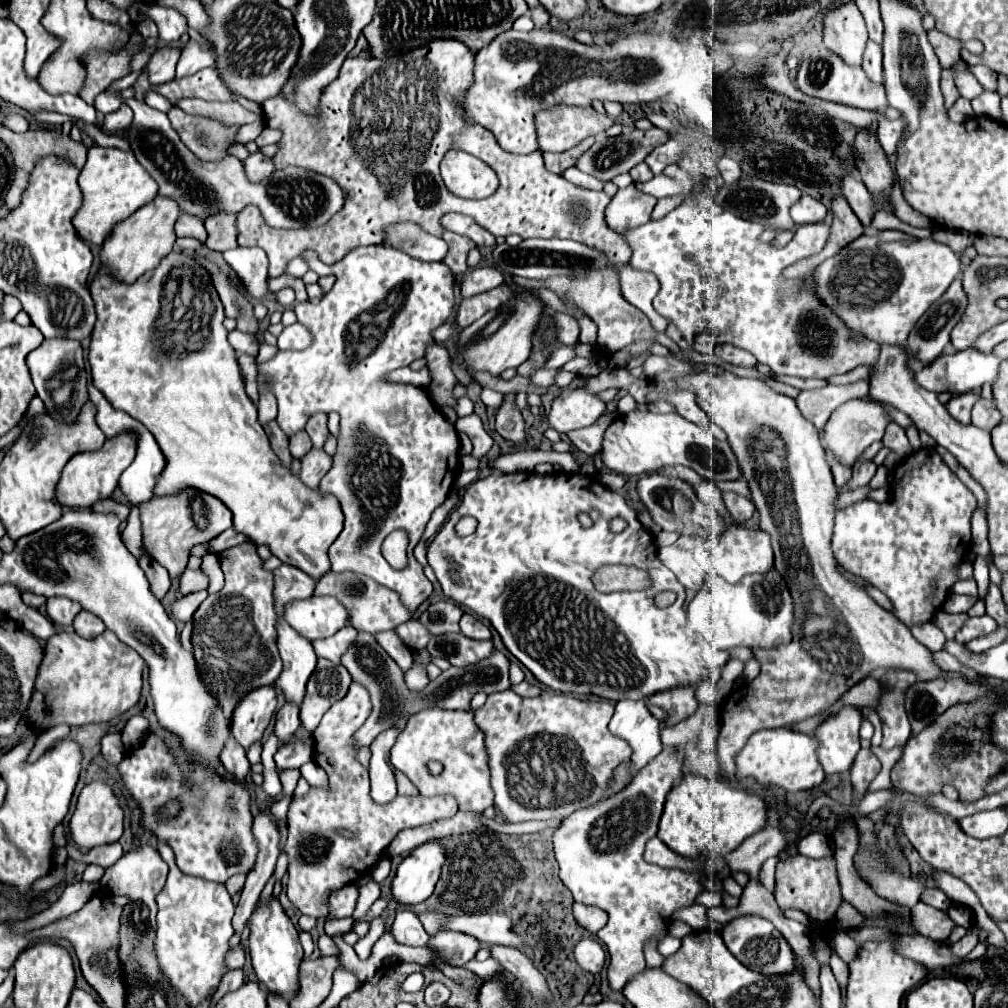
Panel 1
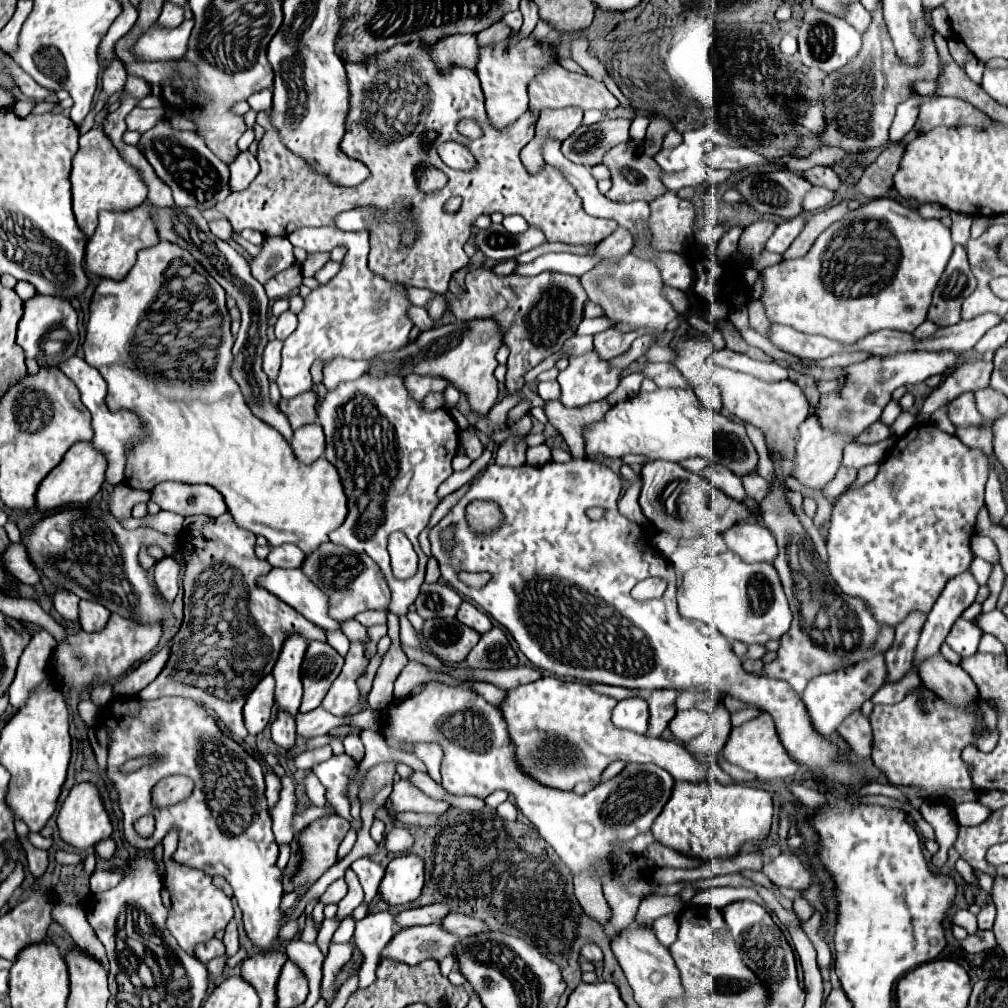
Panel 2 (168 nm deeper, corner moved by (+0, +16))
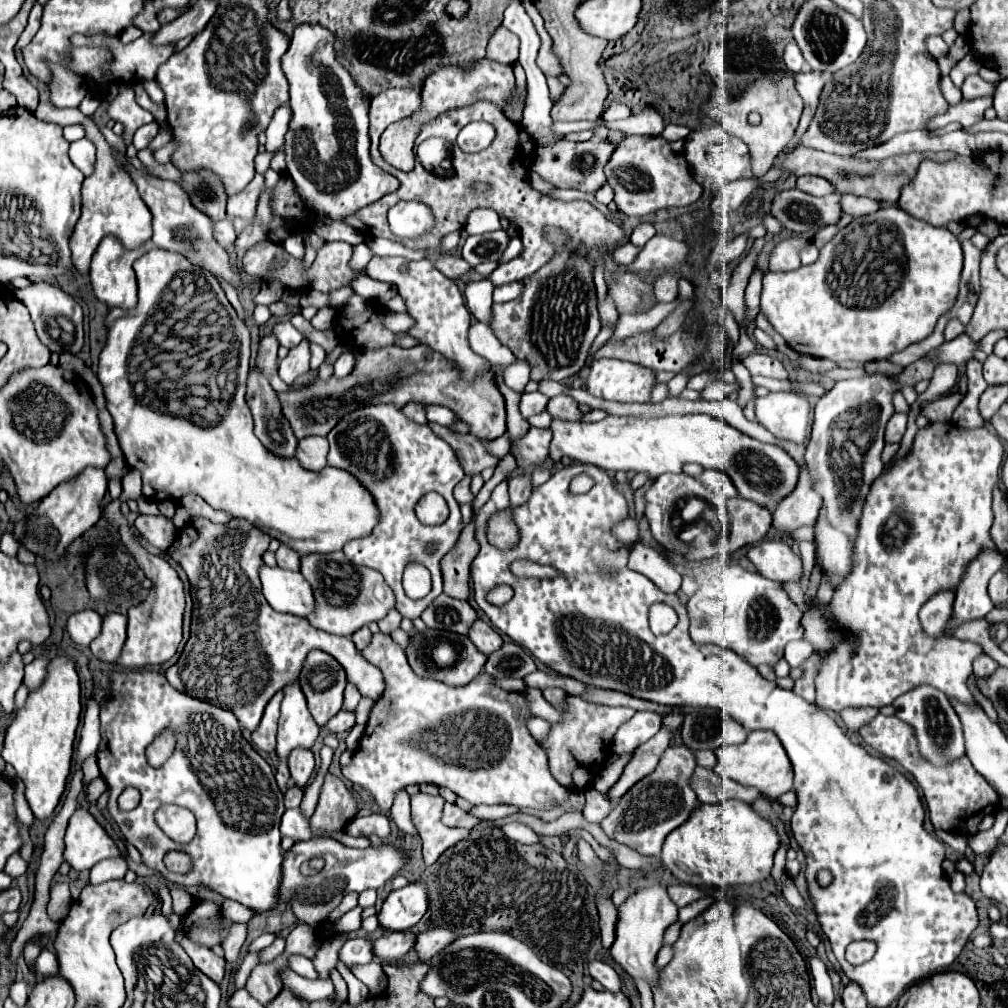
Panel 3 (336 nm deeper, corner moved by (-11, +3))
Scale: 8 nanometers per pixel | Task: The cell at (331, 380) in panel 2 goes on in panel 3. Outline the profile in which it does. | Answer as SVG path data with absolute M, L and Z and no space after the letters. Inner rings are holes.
M342 353L336 361L334 361L334 373L336 377L344 377L354 369L354 355L352 353Z

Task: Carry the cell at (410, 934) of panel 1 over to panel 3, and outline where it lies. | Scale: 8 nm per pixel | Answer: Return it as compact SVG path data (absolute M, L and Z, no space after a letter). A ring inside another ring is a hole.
M352 937L348 939L340 951L338 951L338 961L344 963L348 969L352 969L354 965L364 965L364 963L370 963L374 961L374 955L372 955L372 943L370 939L364 939L364 937Z

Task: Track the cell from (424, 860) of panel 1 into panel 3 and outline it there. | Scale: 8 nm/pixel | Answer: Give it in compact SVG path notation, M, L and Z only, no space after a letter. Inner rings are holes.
M410 883L392 891L378 917L378 925L386 931L408 931L414 927L428 909L428 889L424 883Z

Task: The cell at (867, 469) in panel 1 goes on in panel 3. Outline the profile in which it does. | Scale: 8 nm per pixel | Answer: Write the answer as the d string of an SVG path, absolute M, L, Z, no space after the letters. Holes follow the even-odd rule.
M894 413L890 417L888 427L886 427L886 443L900 443L906 431L906 419L908 419L906 413Z

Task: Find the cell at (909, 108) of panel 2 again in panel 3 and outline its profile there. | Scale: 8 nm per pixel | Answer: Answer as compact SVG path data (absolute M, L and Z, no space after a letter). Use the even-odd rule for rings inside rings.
M992 95L978 97L978 99L972 99L972 101L960 101L958 105L950 107L948 113L934 117L930 121L928 129L940 129L940 127L944 127L952 121L960 121L962 127L970 127L972 123L978 123L978 121L984 119L984 111L990 105L992 105Z

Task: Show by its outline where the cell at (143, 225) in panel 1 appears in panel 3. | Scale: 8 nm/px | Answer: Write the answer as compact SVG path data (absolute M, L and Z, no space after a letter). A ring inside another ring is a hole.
M104 237L100 247L96 249L96 253L92 257L92 265L90 265L90 283L92 283L92 291L94 291L96 299L106 303L110 309L112 307L134 309L138 299L136 299L136 275L134 275L132 263L150 249L152 249L152 241L144 243L142 247L134 249L134 251L128 251L120 245L120 241L116 241L116 237Z

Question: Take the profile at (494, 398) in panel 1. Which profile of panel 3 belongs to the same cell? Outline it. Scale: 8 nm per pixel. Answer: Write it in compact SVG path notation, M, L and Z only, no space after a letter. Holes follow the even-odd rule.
M516 359L512 365L506 367L506 371L504 371L504 383L510 389L524 391L524 387L526 387L528 381L530 381L530 365L526 361Z

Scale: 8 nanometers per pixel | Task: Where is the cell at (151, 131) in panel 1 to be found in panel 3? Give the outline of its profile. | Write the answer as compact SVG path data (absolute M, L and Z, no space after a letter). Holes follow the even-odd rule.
M184 173L184 191L190 195L192 203L212 221L226 217L226 191L214 173Z

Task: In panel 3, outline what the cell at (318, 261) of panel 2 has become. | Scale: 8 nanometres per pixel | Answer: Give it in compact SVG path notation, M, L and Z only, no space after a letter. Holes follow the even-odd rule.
M264 241L264 243L254 245L252 249L248 249L244 253L242 271L246 271L252 277L260 277L260 279L262 277L274 277L286 291L304 293L308 289L316 289L320 293L330 293L334 289L350 285L352 279L356 279L358 275L364 275L364 271L356 271L350 267L350 259L352 259L352 245L334 241L334 243L326 243L322 249L318 249L314 263L310 267L304 267L304 261L288 255L282 245L272 243L272 241Z

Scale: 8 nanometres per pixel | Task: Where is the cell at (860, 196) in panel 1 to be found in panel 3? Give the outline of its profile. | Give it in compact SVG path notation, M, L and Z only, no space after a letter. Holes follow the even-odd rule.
M802 71L796 75L796 89L802 93L802 99L812 105L812 111L816 111L818 95L824 87L824 79L818 71Z

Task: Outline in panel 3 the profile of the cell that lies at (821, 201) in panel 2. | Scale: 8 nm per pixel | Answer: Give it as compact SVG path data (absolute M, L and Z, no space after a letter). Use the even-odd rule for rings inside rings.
M842 195L842 211L852 217L862 217L868 213L874 213L882 207L880 201L868 199L868 197L856 197L856 195Z

